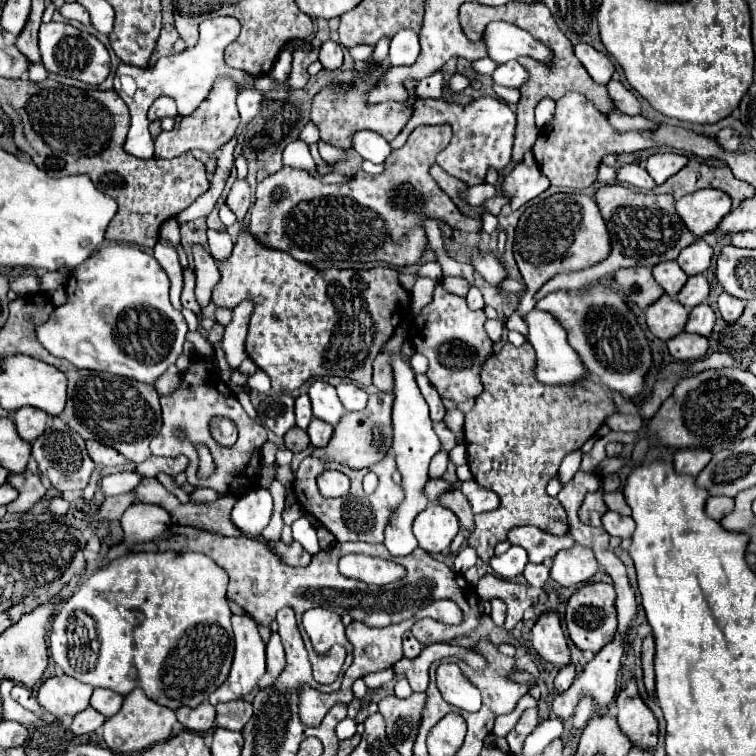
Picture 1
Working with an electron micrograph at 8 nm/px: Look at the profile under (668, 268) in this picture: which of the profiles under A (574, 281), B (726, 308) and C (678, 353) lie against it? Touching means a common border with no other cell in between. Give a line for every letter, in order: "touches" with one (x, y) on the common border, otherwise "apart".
A: touches (663, 261)
B: apart
C: apart

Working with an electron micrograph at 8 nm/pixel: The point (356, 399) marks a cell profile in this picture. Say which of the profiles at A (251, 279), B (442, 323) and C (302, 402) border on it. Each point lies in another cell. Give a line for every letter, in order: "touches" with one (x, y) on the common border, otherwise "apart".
A: touches (354, 381)
B: apart
C: apart

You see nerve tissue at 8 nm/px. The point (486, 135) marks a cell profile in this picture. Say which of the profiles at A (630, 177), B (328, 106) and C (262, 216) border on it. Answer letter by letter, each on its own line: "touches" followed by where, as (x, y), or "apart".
A: apart
B: touches (406, 122)
C: touches (430, 125)

